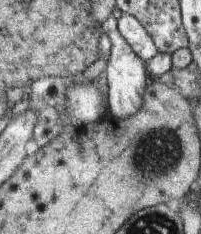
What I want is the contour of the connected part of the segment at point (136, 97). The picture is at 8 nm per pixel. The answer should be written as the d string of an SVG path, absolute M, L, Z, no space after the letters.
M109 17L102 25L102 32L111 41L112 50L106 67L106 79L108 83L108 102L110 105L110 116L114 119L127 119L139 113L143 105L143 98L147 91L147 86L152 81L147 72L147 62L143 61L135 50L129 46L129 42L123 38L118 28L118 20Z

